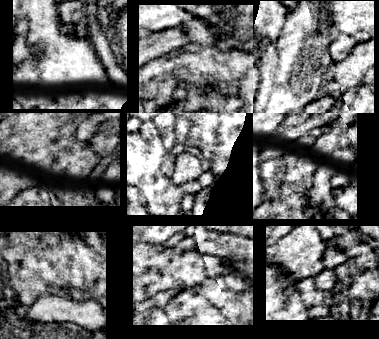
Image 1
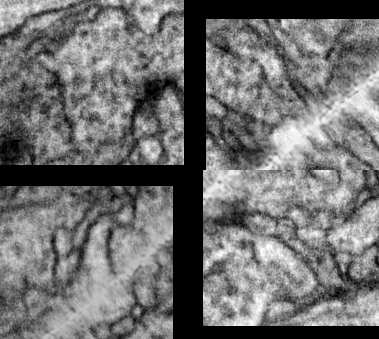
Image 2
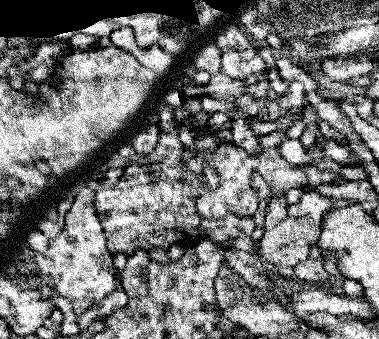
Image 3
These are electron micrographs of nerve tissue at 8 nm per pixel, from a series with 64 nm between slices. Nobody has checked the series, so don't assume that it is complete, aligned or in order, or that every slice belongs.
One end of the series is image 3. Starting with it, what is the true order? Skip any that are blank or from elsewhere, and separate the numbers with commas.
3, 2, 1

